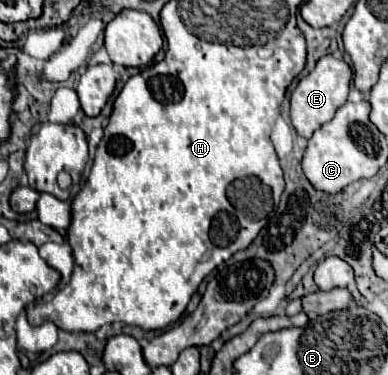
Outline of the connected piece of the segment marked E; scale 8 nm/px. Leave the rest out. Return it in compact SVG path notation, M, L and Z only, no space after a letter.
M327 55L317 61L315 69L309 75L305 75L291 93L291 121L297 135L309 139L323 123L333 119L335 111L347 101L351 79L353 79L353 71L343 59Z

